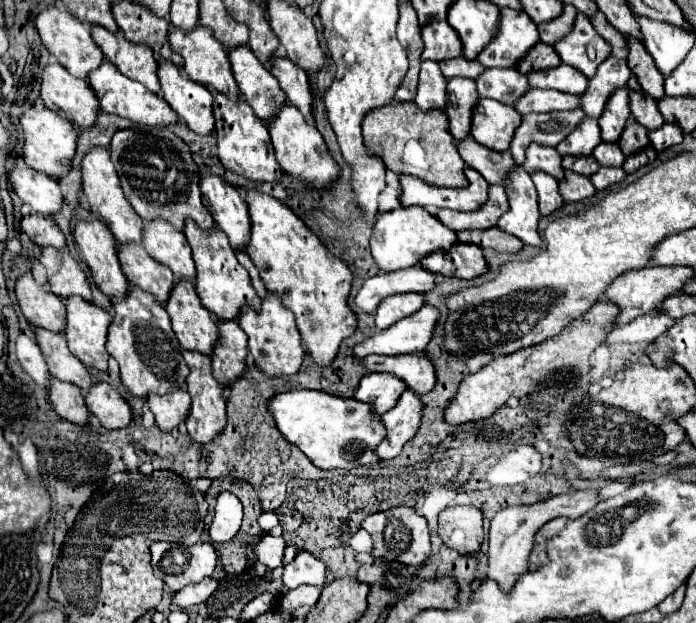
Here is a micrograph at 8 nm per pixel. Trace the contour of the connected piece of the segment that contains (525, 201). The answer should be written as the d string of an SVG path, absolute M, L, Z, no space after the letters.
M522 167L510 173L506 195L510 209L500 217L498 227L510 235L516 235L524 245L540 247L542 239L538 235L538 195L530 175Z

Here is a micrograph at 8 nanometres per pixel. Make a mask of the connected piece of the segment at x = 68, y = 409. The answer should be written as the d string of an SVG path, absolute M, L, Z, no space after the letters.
M50 379L50 385L52 387L50 387L48 395L54 405L54 411L74 425L86 425L90 413L84 403L82 391L76 385L64 383L58 379Z

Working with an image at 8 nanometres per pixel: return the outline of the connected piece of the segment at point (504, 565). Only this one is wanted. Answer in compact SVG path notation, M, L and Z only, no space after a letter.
M580 489L572 495L558 495L550 497L548 501L534 503L534 505L518 505L518 507L508 507L496 513L496 517L490 523L490 549L488 549L488 577L496 579L502 589L508 589L514 585L514 581L528 571L528 555L534 545L534 533L548 521L556 517L568 517L568 519L578 519L584 513L588 513L596 503L598 495L590 489Z

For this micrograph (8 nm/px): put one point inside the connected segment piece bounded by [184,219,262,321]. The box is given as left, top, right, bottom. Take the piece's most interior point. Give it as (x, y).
(222, 283)

